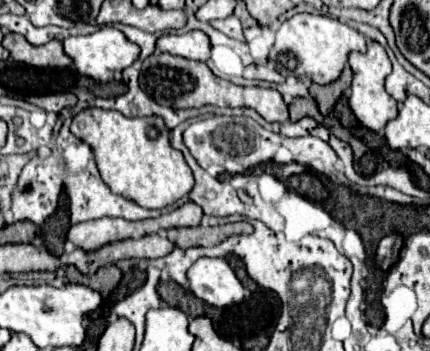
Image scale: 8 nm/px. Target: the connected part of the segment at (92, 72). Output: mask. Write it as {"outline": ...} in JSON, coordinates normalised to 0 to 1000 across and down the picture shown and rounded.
{"outline":[[[237,74],[228,91],[200,97],[200,103],[158,103],[144,125],[149,125],[149,148],[177,177],[181,205],[205,222],[219,222],[228,234],[256,234],[256,228],[279,222],[284,199],[298,194],[326,154],[326,137],[316,125],[307,125],[265,74]]]}

